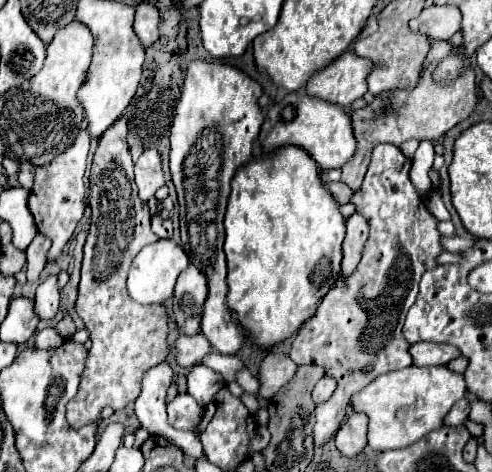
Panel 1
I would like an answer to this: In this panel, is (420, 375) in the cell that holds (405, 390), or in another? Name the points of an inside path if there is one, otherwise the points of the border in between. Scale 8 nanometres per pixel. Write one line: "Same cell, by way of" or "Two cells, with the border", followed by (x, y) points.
Same cell, by way of (412, 383)

